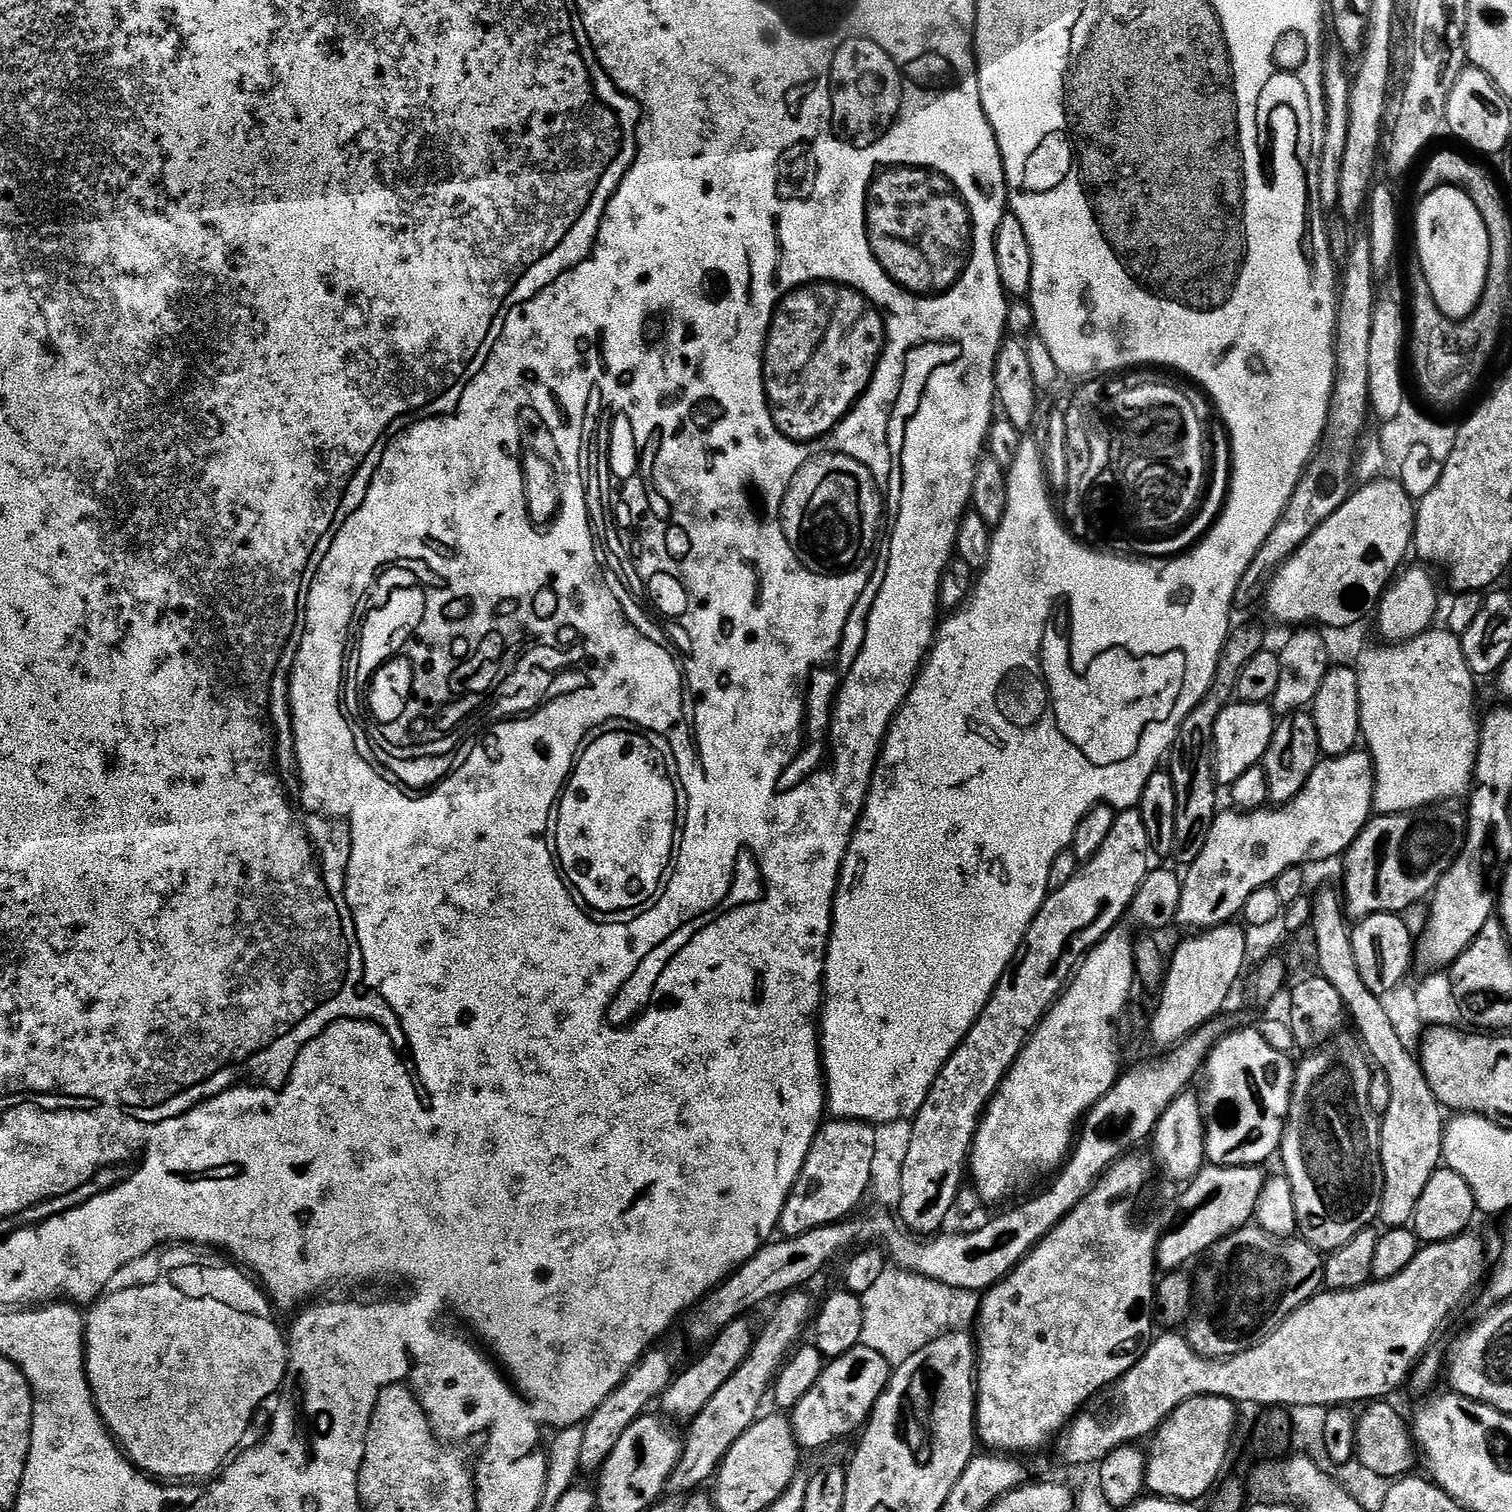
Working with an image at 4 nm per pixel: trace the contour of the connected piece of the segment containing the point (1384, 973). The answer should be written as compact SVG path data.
M1395 912L1374 914L1359 921L1351 929L1350 935L1354 946L1354 962L1358 962L1358 974L1362 974L1362 982L1366 982L1366 990L1370 990L1378 997L1387 997L1387 992L1394 991L1403 982L1408 966L1414 962L1414 934L1408 928L1407 919Z

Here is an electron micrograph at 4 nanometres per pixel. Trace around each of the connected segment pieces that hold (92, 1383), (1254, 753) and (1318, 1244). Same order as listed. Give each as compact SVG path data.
M172 1246L165 1252L168 1253L160 1260L160 1277L157 1280L152 1280L149 1284L140 1284L137 1288L109 1291L87 1309L83 1330L84 1368L88 1372L88 1385L100 1417L104 1419L104 1424L112 1433L113 1440L123 1448L125 1456L141 1472L160 1482L208 1482L229 1463L230 1457L241 1447L239 1444L243 1442L256 1411L276 1391L277 1395L285 1387L290 1376L290 1340L285 1329L283 1332L279 1322L276 1321L277 1313L267 1292L243 1267L219 1255L205 1254L196 1246Z
M1229 702L1214 722L1212 739L1212 774L1217 785L1236 783L1252 767L1263 761L1266 750L1274 738L1278 717L1268 704Z
M1345 1034L1329 1042L1325 1048L1309 1051L1301 1064L1297 1063L1292 1078L1292 1097L1288 1121L1278 1153L1284 1163L1283 1175L1288 1177L1297 1214L1297 1229L1306 1243L1321 1254L1331 1254L1346 1246L1364 1228L1377 1223L1384 1193L1382 1162L1376 1164L1376 1134L1380 1120L1370 1110L1370 1078L1374 1068L1363 1047Z

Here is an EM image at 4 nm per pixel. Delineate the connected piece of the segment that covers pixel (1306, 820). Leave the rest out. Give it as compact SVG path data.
M1353 750L1345 756L1321 759L1306 786L1302 786L1300 793L1289 804L1265 806L1259 811L1231 810L1219 813L1210 826L1210 834L1206 834L1206 846L1202 846L1202 854L1198 854L1198 858L1187 865L1185 872L1188 873L1183 873L1175 923L1192 928L1188 930L1203 930L1235 921L1250 894L1260 887L1275 885L1278 874L1291 868L1316 864L1319 860L1343 857L1374 815L1372 799L1375 781L1376 771L1371 756L1367 751Z

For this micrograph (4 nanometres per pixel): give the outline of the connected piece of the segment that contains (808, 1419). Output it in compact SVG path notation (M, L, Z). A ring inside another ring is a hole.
M863 1346L852 1348L824 1365L818 1382L806 1393L806 1398L791 1409L790 1419L801 1449L824 1448L851 1432L859 1433L868 1422L878 1398L888 1388L894 1368L878 1353Z

